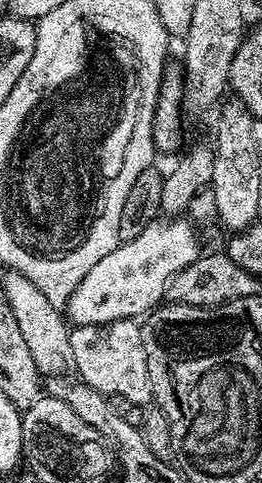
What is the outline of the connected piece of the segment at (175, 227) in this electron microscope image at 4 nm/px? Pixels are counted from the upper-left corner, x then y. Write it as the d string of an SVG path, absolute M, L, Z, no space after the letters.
M156 219L137 235L137 239L129 239L120 243L105 259L93 267L89 267L89 275L81 279L81 283L73 291L65 306L65 317L72 326L77 325L104 325L114 321L139 319L148 311L156 308L164 300L167 291L167 282L174 273L179 273L189 263L193 263L201 256L201 248L195 242L196 226L187 219Z

